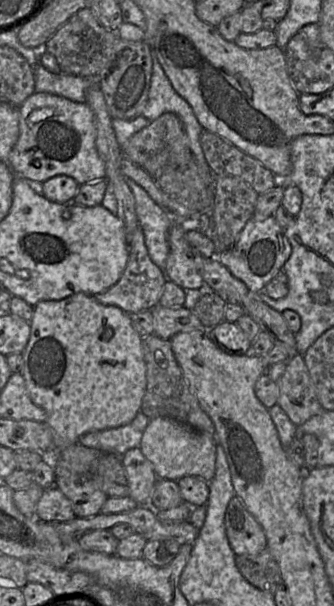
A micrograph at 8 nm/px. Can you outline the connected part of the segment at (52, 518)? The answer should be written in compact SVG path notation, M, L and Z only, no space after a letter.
M55 486L44 490L35 516L44 522L68 522L76 518L70 500Z

